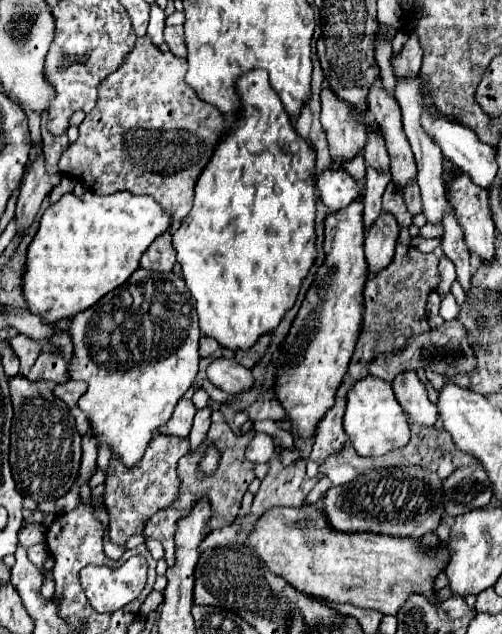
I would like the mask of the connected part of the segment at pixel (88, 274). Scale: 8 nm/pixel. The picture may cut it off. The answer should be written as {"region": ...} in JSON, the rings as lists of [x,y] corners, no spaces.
{"region":[[[85,192],[83,196],[65,194],[55,206],[49,206],[41,218],[39,232],[27,250],[27,270],[23,274],[23,296],[29,310],[45,322],[75,316],[93,306],[101,296],[121,286],[137,268],[141,254],[155,238],[171,228],[171,214],[165,212],[151,196],[133,196],[129,192],[115,192],[101,196]]]}

